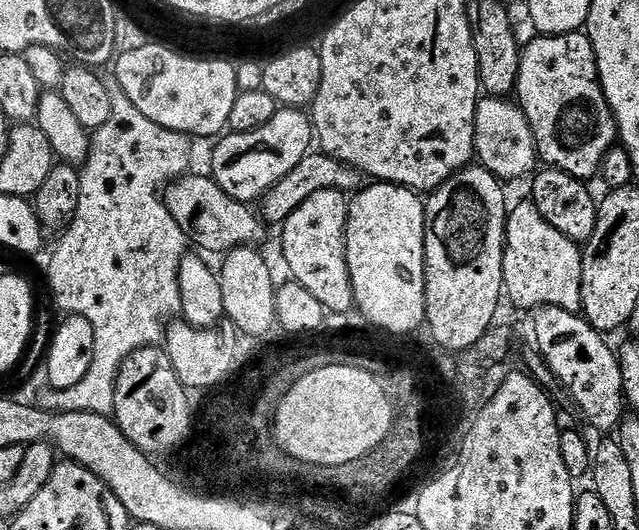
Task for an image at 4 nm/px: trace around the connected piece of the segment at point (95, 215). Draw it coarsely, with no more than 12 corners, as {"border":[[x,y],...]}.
{"border":[[114,78],[48,268],[94,362],[56,412],[112,416],[120,368],[182,312],[162,190],[193,141]]}

